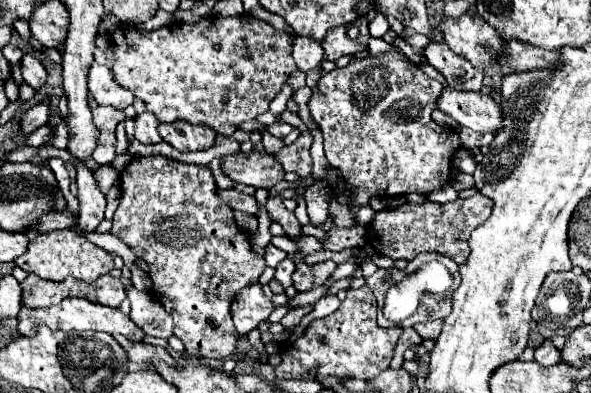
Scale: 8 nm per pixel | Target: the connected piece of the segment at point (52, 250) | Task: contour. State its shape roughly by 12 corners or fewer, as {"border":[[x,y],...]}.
{"border":[[66,228],[34,236],[16,266],[44,280],[108,274],[114,256]]}

